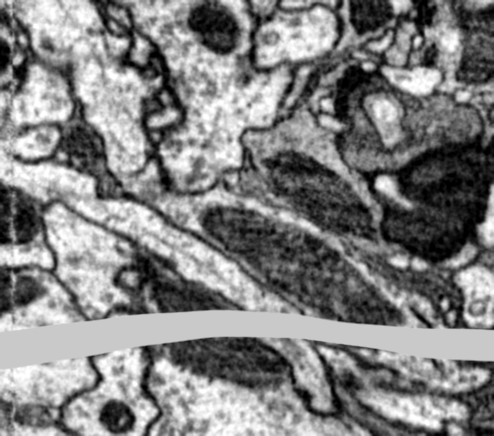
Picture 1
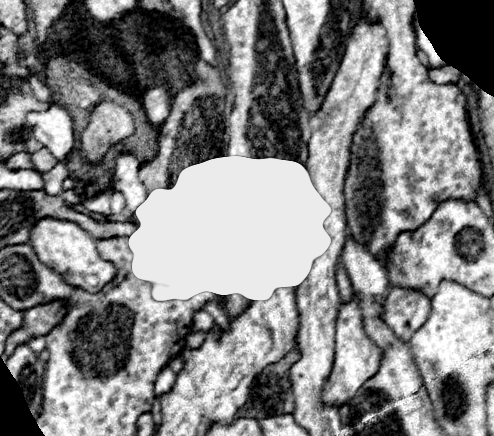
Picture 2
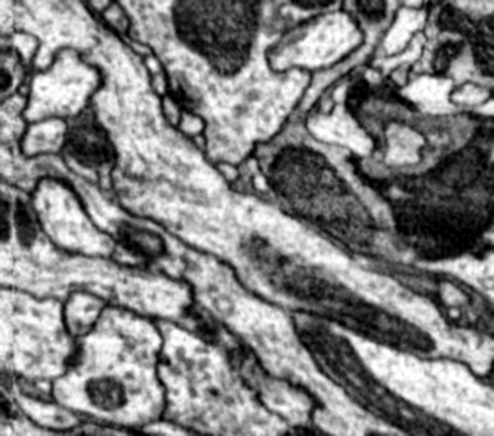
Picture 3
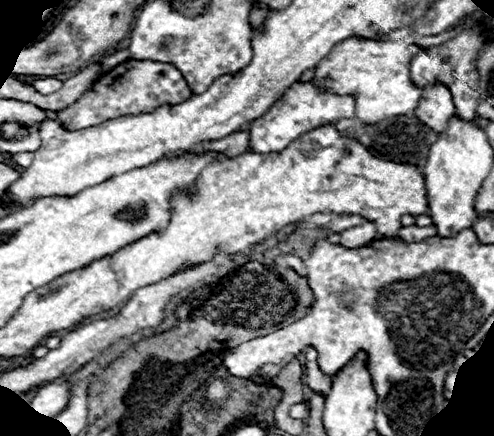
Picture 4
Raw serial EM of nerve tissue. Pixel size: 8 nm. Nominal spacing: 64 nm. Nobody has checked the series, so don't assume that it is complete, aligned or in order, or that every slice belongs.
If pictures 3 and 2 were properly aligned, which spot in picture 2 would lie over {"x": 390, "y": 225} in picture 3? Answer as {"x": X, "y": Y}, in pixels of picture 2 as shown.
{"x": 180, "y": 91}

